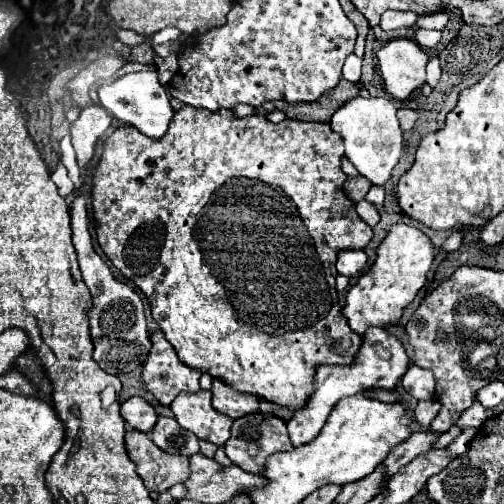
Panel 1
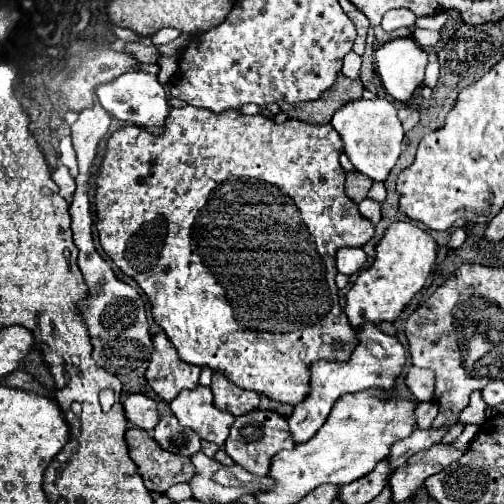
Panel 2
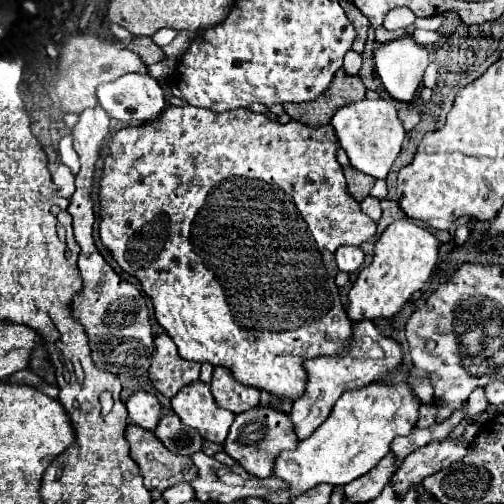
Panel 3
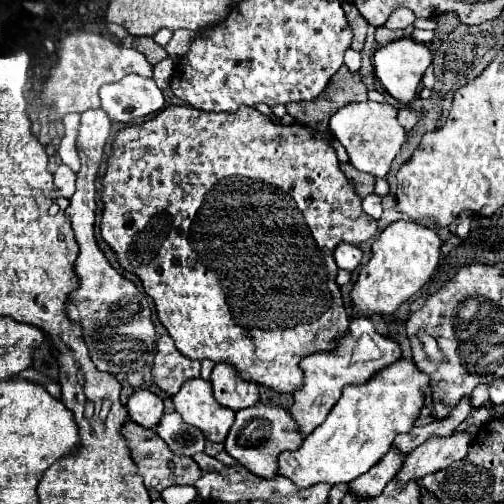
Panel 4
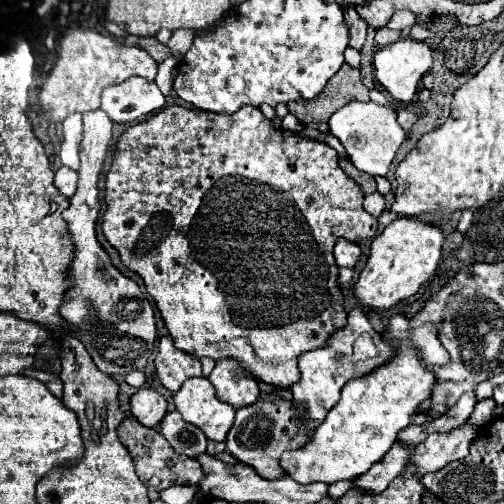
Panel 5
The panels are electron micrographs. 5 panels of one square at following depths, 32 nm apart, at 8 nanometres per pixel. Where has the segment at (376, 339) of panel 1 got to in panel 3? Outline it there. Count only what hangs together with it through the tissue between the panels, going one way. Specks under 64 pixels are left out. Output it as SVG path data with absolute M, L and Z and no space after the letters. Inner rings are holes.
M370 320L354 322L352 338L348 340L348 344L344 346L344 352L340 356L316 356L312 360L304 360L304 370L308 374L306 388L304 388L302 396L298 396L294 400L294 406L290 412L290 418L294 422L298 438L300 440L308 438L328 418L332 406L336 404L336 400L342 396L344 390L368 386L374 380L382 380L386 376L386 372L394 370L400 362L402 362L402 348L394 338L382 336ZM363 336L370 336L370 338L364 337L362 339ZM377 344L382 348L384 358L374 360Z

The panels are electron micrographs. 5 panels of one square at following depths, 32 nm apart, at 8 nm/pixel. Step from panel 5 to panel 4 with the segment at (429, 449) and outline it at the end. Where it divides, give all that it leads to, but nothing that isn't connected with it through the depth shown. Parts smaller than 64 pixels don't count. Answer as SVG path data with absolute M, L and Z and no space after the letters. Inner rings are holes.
M468 430L452 432L452 436L432 436L420 448L412 450L404 460L404 468L398 472L398 480L404 484L408 480L420 480L426 474L434 474L450 462L460 460L468 454L468 446L474 436Z

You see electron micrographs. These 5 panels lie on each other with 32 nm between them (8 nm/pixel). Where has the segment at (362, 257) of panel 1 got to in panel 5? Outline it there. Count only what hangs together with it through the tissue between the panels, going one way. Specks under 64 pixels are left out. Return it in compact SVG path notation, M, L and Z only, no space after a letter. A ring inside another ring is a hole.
M340 238L340 240L336 240L336 246L334 246L334 258L336 258L338 266L354 268L360 258L360 246L356 242Z

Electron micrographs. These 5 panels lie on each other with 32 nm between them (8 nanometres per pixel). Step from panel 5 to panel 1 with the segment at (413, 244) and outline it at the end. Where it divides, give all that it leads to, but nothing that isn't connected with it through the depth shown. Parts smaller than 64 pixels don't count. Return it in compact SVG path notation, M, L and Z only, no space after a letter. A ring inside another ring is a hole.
M394 224L386 238L380 242L376 250L376 260L368 272L364 272L356 286L352 286L346 294L344 316L348 324L358 332L364 334L368 326L386 326L396 324L402 316L402 310L414 300L420 288L426 284L426 274L434 262L436 250L432 240L418 228L408 224Z

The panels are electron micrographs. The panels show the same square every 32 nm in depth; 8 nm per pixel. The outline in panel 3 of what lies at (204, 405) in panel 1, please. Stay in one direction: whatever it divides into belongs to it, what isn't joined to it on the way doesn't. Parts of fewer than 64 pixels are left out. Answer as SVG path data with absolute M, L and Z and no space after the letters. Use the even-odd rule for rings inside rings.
M202 380L188 384L172 398L172 408L186 426L196 428L204 440L222 444L234 422L234 414L220 410L210 386Z

